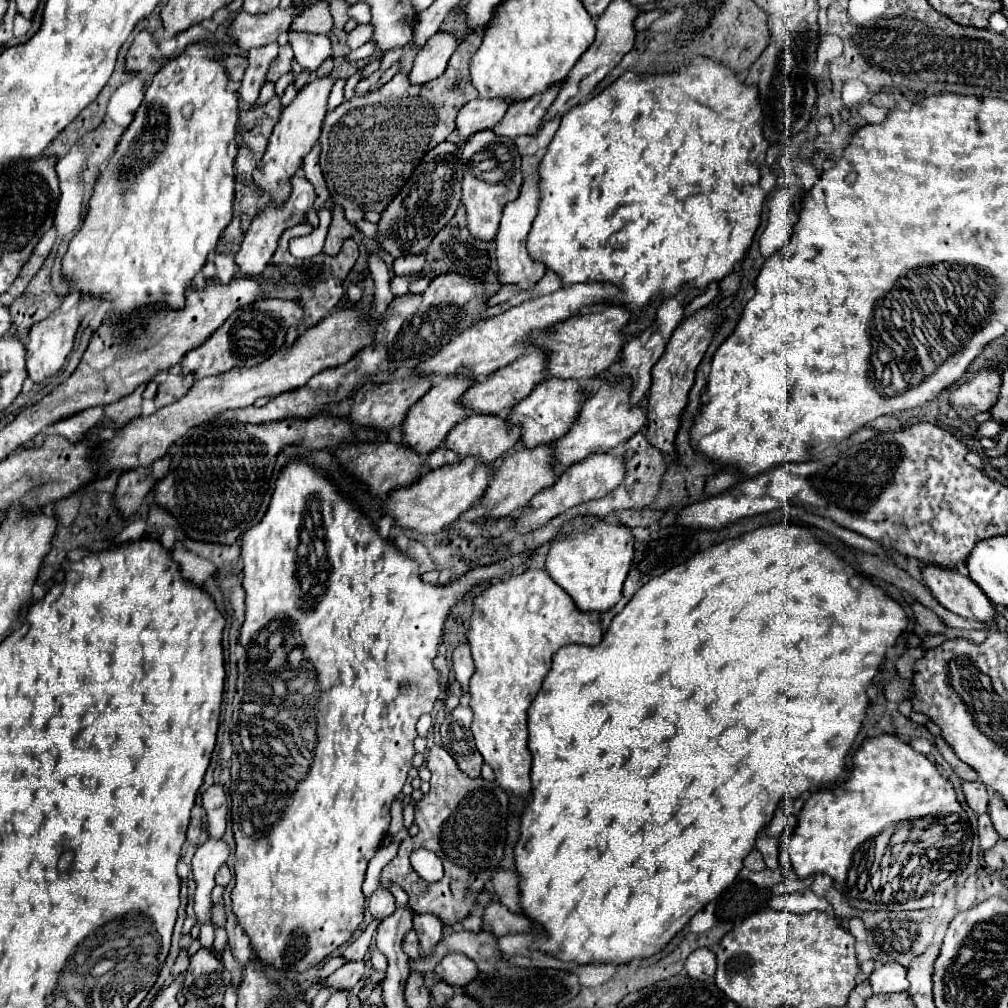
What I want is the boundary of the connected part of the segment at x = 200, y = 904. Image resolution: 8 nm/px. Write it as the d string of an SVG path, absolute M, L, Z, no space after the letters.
M209 838L203 846L193 856L193 878L197 882L197 892L195 892L195 914L197 920L203 924L207 922L209 908L211 908L211 890L215 886L215 872L219 870L221 864L225 864L231 848L227 842Z

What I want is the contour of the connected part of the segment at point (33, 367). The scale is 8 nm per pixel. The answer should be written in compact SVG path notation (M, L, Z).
M81 300L73 306L73 310L69 312L57 310L51 318L45 318L31 326L29 342L27 342L27 372L33 382L43 382L65 364L65 358L69 356L75 342L75 332L79 328L79 310L77 310L79 304Z

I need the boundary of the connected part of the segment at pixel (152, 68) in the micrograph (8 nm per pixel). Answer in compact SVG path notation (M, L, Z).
M147 32L135 36L133 46L127 54L127 70L135 70L143 74L143 80L149 80L157 72L157 62L163 58L159 52L157 40L153 40Z

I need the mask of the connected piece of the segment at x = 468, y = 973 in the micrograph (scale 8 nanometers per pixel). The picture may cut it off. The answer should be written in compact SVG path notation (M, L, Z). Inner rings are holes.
M447 954L447 958L437 964L435 972L443 982L451 986L467 986L479 976L475 962L471 962L471 958L465 954Z

